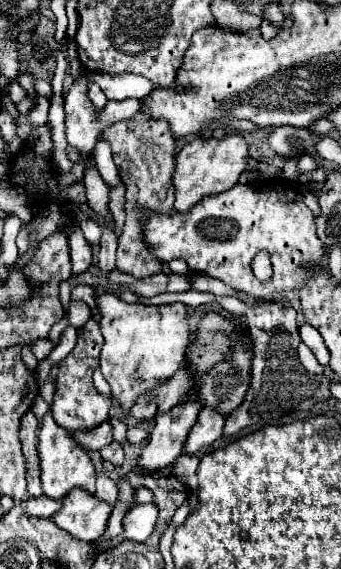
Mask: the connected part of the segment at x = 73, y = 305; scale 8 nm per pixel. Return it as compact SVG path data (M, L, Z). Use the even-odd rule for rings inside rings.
M71 300L69 302L69 308L67 308L67 314L63 320L59 320L51 330L57 330L57 332L63 332L65 328L73 326L73 328L79 328L83 326L87 320L91 318L91 310L87 304L79 302L79 300Z

